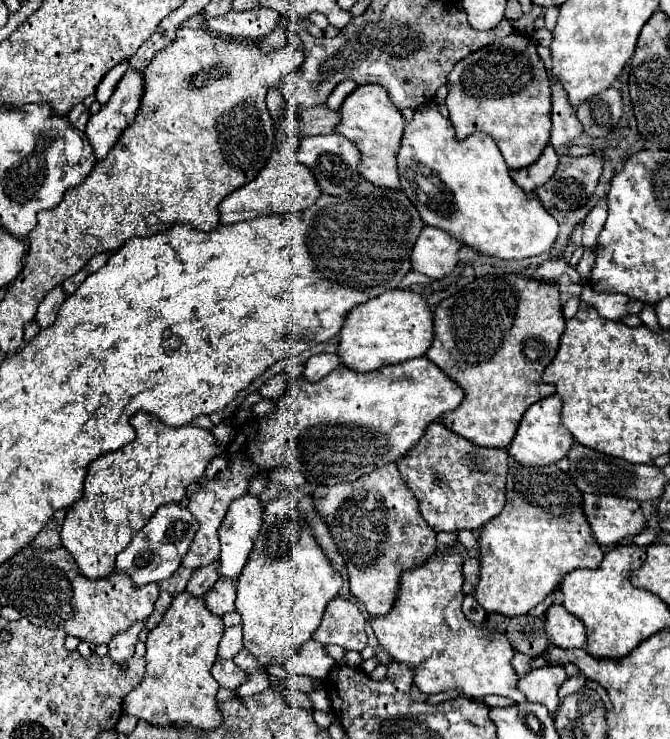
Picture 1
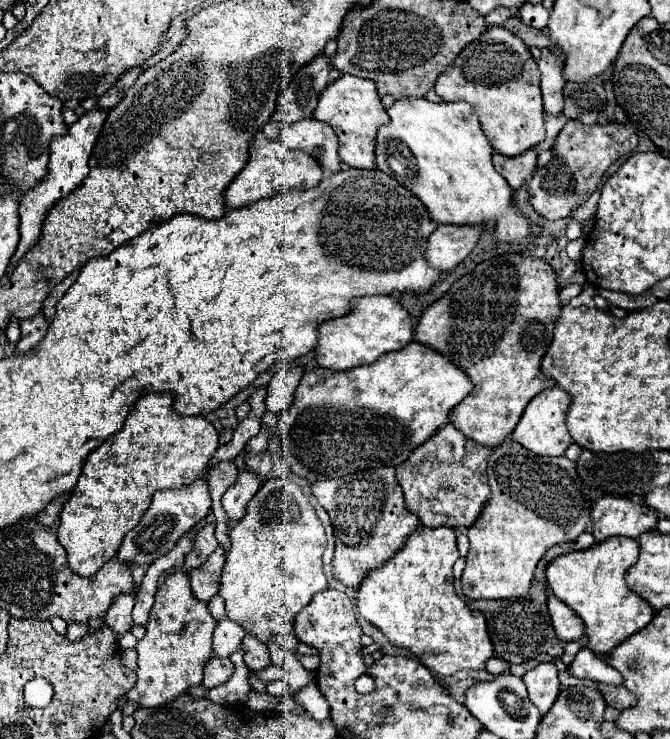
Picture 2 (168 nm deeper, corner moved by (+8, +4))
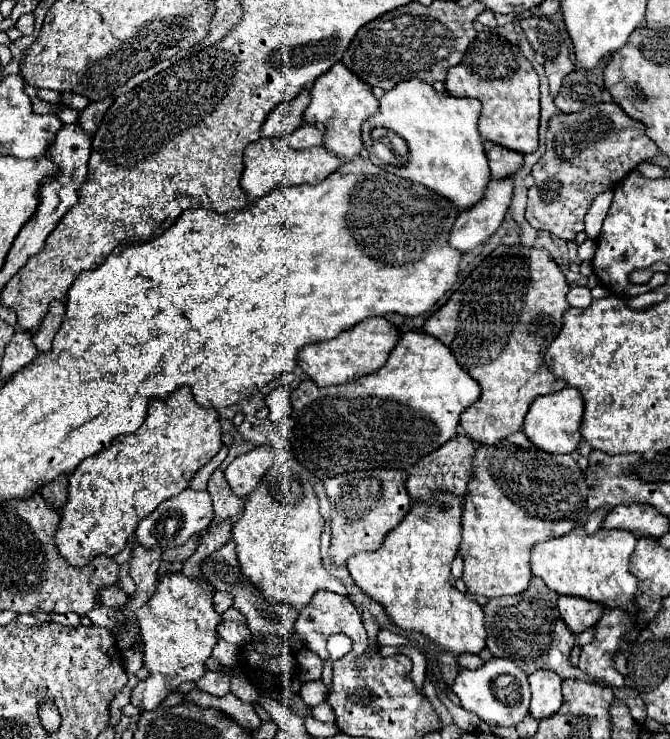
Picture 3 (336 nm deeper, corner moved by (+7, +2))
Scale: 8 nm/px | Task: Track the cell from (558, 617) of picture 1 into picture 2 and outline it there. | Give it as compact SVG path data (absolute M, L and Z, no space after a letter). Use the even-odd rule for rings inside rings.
M554 594L548 598L548 610L554 630L564 642L580 640L584 636L584 620L572 608L564 606L564 602L560 602L560 598L556 598Z

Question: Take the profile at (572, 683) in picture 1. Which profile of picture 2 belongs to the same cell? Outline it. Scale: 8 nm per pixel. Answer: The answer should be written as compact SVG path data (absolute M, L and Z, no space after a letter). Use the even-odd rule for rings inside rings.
M582 648L572 666L568 668L572 676L576 678L588 678L588 680L598 680L598 682L604 682L604 684L614 684L614 686L620 686L624 682L624 678L620 676L618 670L614 670L610 664L606 664L604 660L600 660L596 654L592 654L592 650L588 648Z

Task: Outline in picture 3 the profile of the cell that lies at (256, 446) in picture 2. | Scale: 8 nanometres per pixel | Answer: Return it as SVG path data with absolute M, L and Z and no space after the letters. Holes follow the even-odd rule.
M277 386L273 388L267 398L265 398L265 404L269 408L269 422L279 422L283 420L285 416L289 416L291 412L291 404L289 404L289 396L285 396L285 386Z

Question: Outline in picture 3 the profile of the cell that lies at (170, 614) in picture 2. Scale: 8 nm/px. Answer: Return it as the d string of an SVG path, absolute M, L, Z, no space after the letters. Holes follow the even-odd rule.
M183 572L165 574L157 582L155 596L135 612L141 624L143 666L147 678L131 690L131 704L141 710L155 710L169 692L183 682L197 682L205 674L205 662L217 642L215 628L221 616L213 610L213 588L207 582L187 578Z

